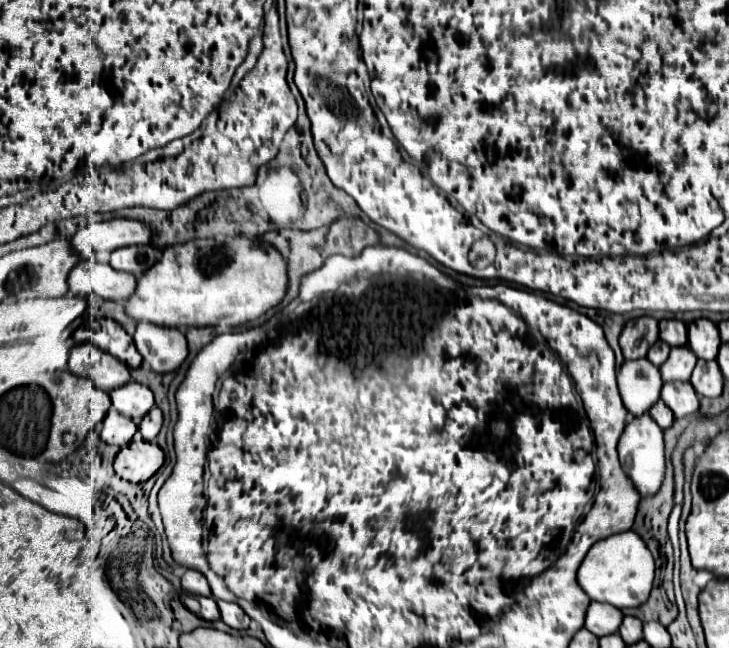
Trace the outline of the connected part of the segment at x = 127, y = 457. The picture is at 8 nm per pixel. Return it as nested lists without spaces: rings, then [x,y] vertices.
[[[132,439],[122,447],[114,461],[114,471],[120,479],[130,483],[148,481],[164,463],[164,453],[156,443]]]

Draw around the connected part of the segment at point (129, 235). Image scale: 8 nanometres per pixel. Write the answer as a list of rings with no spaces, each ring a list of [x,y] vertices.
[[[112,219],[112,221],[92,221],[88,227],[80,229],[72,239],[72,251],[84,261],[90,259],[90,253],[110,253],[118,247],[128,247],[128,245],[138,245],[138,243],[150,243],[150,231],[144,223],[132,221],[132,219]]]

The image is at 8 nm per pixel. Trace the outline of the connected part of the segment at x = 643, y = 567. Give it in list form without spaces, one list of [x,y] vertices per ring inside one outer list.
[[[624,531],[600,539],[590,547],[578,569],[578,585],[590,595],[592,601],[610,603],[618,609],[642,605],[652,589],[654,581],[654,557],[648,551],[646,543],[634,531]]]

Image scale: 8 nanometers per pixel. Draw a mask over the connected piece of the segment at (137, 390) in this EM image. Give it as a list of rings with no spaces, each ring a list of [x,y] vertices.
[[[130,381],[126,383],[126,387],[118,387],[110,391],[110,399],[114,409],[120,411],[120,415],[132,419],[134,423],[140,423],[142,417],[154,407],[152,391],[136,381]]]

